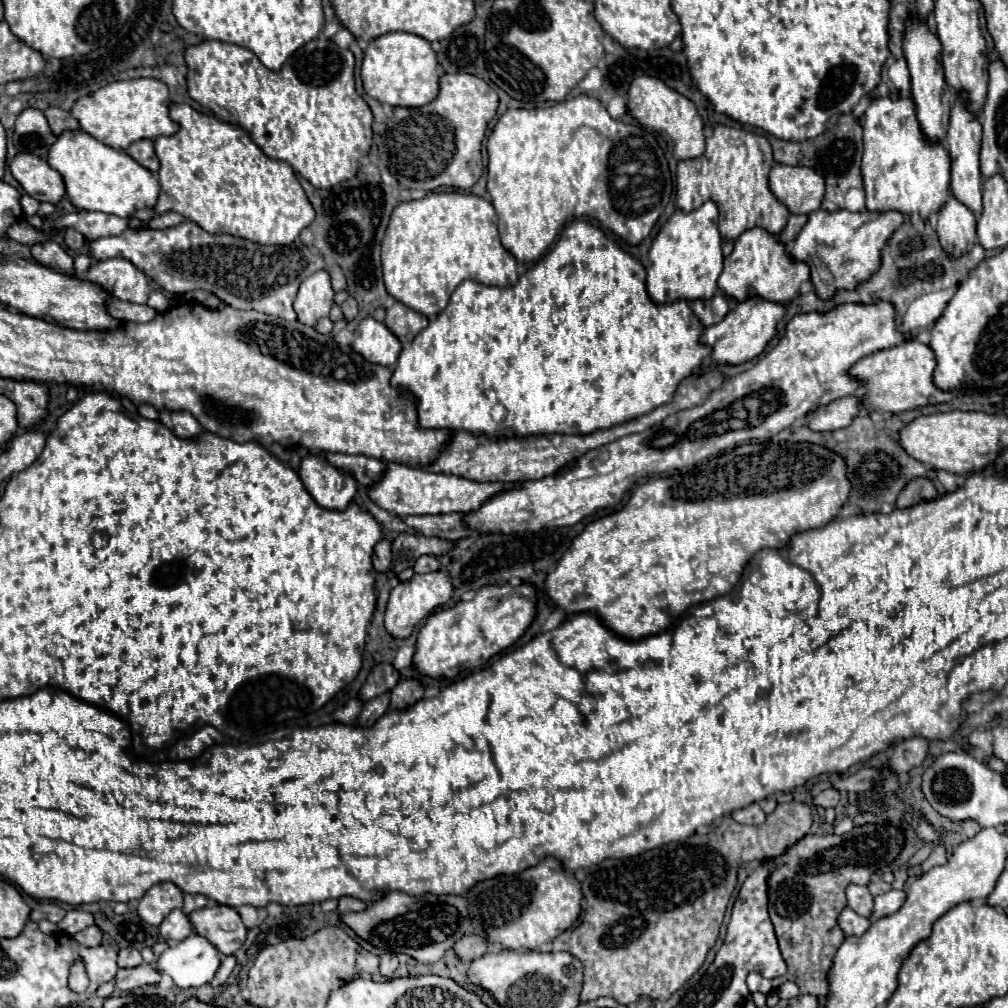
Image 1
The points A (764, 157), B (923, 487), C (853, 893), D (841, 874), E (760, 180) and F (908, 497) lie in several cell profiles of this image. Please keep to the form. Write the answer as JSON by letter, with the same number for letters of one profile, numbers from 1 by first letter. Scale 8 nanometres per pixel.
{"A":1,"B":2,"C":3,"D":4,"E":1,"F":2}

